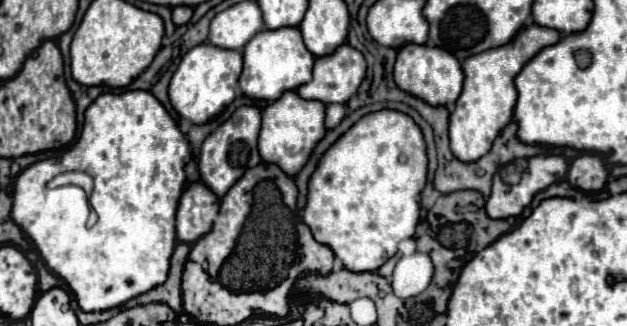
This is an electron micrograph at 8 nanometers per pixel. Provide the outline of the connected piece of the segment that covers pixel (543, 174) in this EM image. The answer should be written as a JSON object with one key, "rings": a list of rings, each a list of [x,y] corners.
{"rings":[[[534,155],[528,159],[526,167],[522,169],[520,173],[520,179],[518,183],[506,183],[502,179],[500,173],[494,175],[494,183],[492,183],[492,193],[486,201],[486,213],[488,217],[492,219],[506,219],[506,217],[516,217],[524,211],[524,207],[532,201],[532,197],[546,189],[548,185],[556,183],[556,181],[562,181],[568,173],[568,161],[562,157],[562,155]]]}

